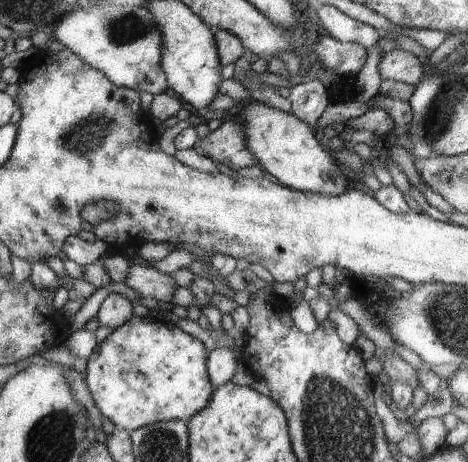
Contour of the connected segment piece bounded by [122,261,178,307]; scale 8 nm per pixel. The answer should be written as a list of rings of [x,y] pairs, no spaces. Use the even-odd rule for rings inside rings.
[[[136,261],[132,264],[132,268],[128,270],[128,276],[122,282],[140,296],[156,298],[158,303],[168,307],[170,307],[172,294],[178,288],[172,276],[162,274],[156,268]]]

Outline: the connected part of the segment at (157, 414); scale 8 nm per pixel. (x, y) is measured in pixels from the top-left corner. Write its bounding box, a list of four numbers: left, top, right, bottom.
[84,315,214,433]

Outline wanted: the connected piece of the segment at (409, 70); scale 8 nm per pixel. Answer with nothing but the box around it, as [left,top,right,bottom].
[378,48,424,85]

